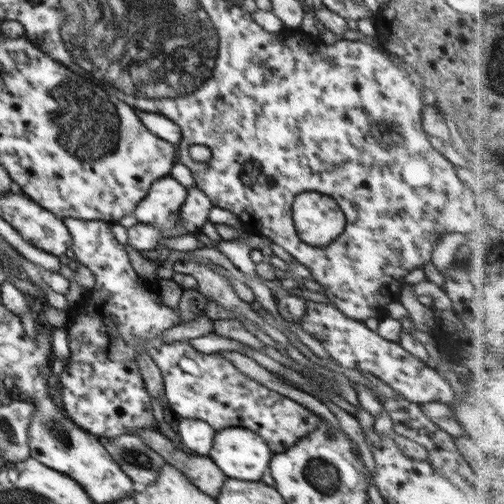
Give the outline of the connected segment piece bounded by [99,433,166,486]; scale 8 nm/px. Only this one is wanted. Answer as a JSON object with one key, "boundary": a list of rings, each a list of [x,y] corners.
{"boundary":[[[132,433],[121,434],[113,439],[100,437],[99,441],[133,482],[142,482],[148,486],[158,479],[161,466],[166,463],[152,447]]]}

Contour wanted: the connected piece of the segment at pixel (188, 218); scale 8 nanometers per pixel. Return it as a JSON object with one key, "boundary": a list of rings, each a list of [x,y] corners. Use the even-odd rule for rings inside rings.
{"boundary":[[[194,184],[187,190],[186,201],[182,203],[180,209],[180,224],[188,234],[194,234],[201,230],[205,222],[208,222],[208,214],[214,208],[212,200],[202,190],[198,190],[198,185]]]}

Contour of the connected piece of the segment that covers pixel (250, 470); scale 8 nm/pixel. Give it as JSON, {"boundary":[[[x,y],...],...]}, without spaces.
{"boundary":[[[246,427],[225,428],[215,433],[210,458],[228,478],[260,480],[268,468],[272,451],[262,437]]]}

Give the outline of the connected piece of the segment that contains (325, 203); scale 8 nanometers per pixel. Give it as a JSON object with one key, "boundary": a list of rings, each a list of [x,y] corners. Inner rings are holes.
{"boundary":[[[318,192],[296,195],[293,222],[298,238],[317,247],[330,245],[347,227],[339,205],[331,196]]]}

